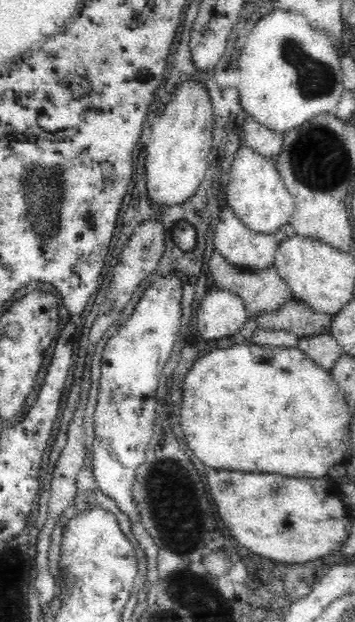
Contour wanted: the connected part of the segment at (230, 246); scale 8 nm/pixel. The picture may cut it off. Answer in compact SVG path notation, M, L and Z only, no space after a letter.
M227 203L222 204L214 232L214 248L228 262L250 270L268 268L274 262L278 242L273 232L250 230Z

